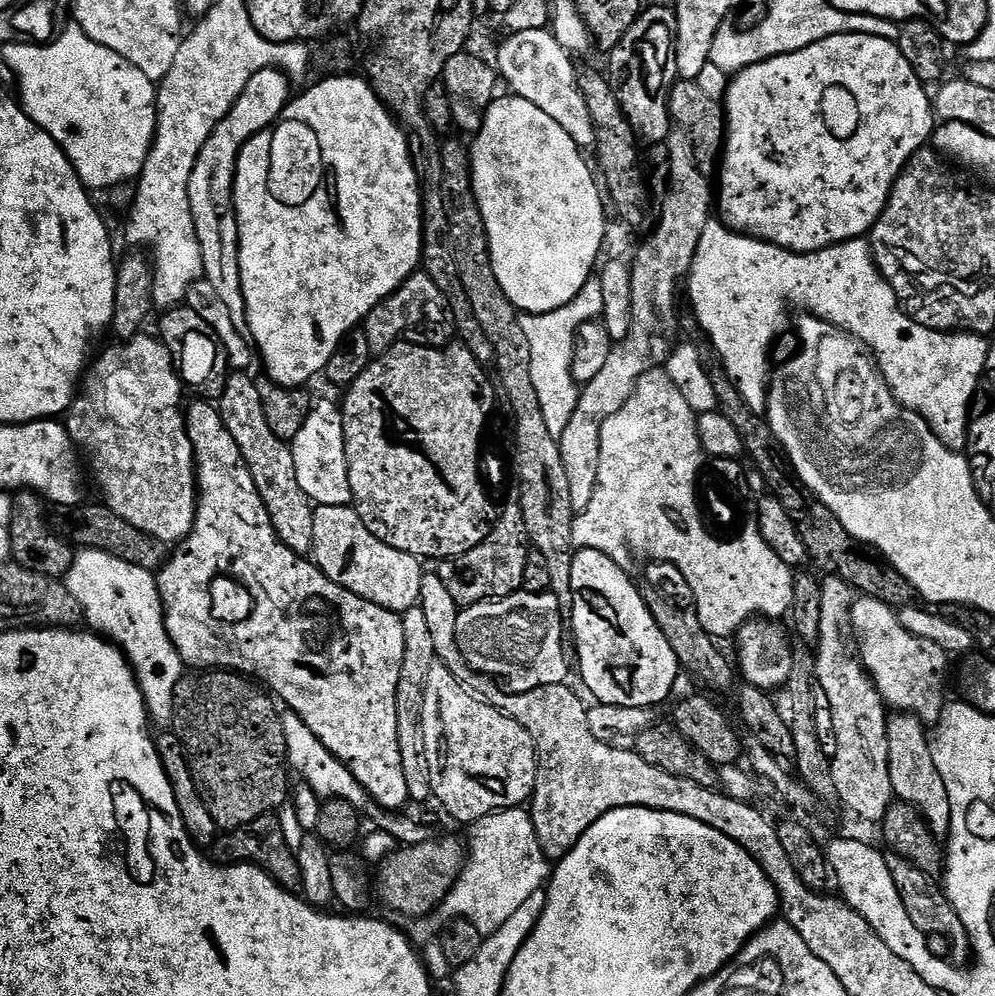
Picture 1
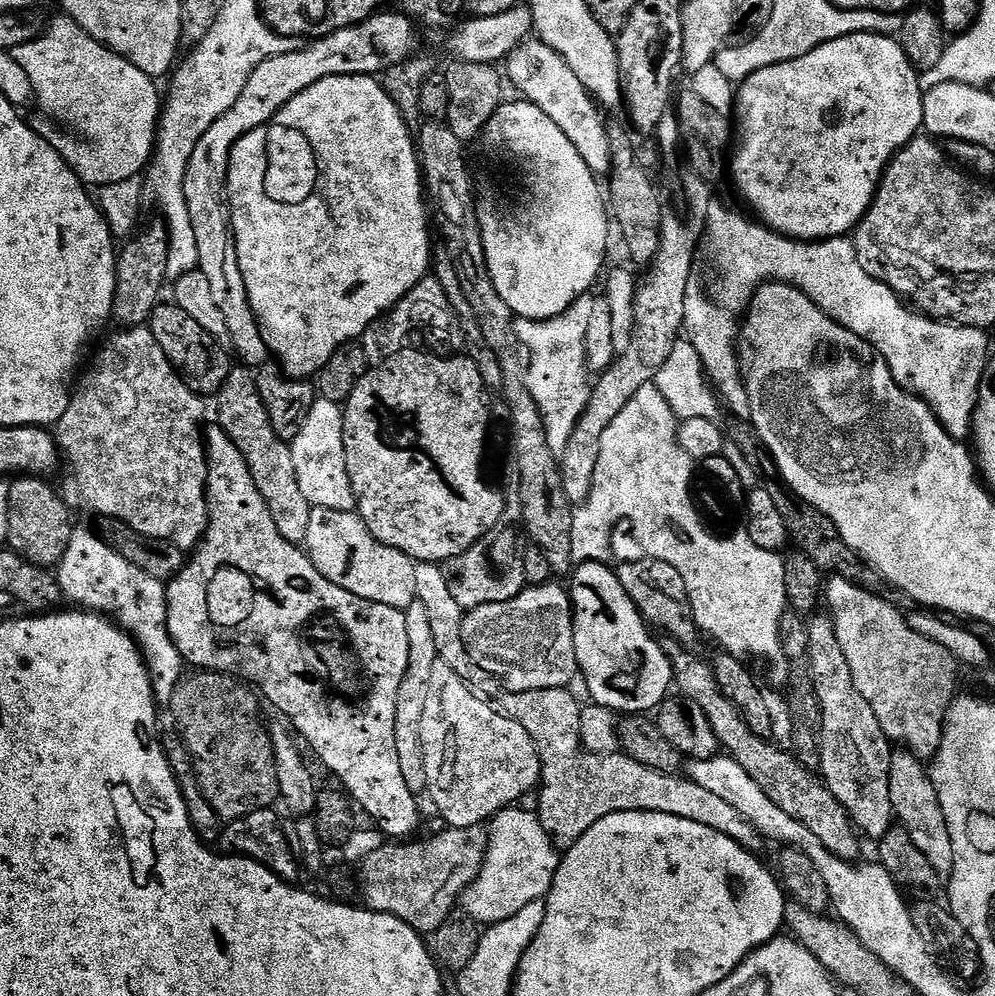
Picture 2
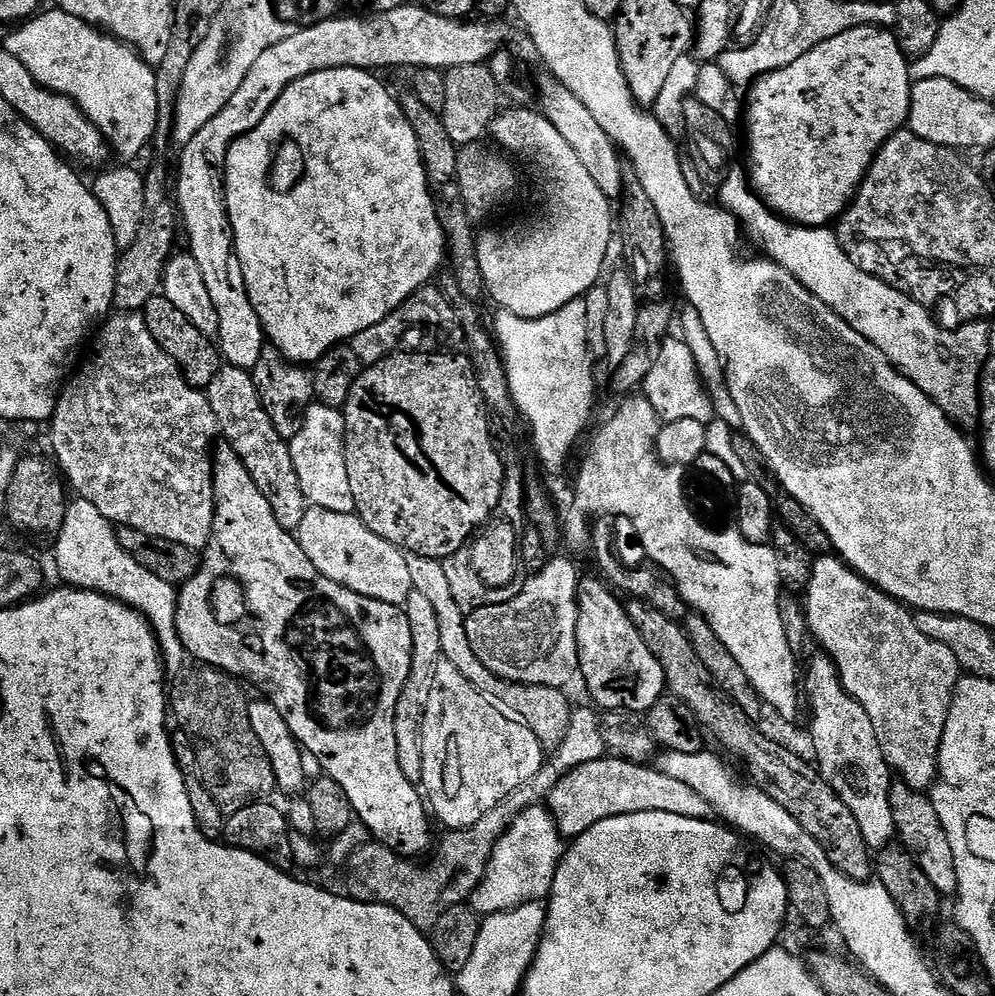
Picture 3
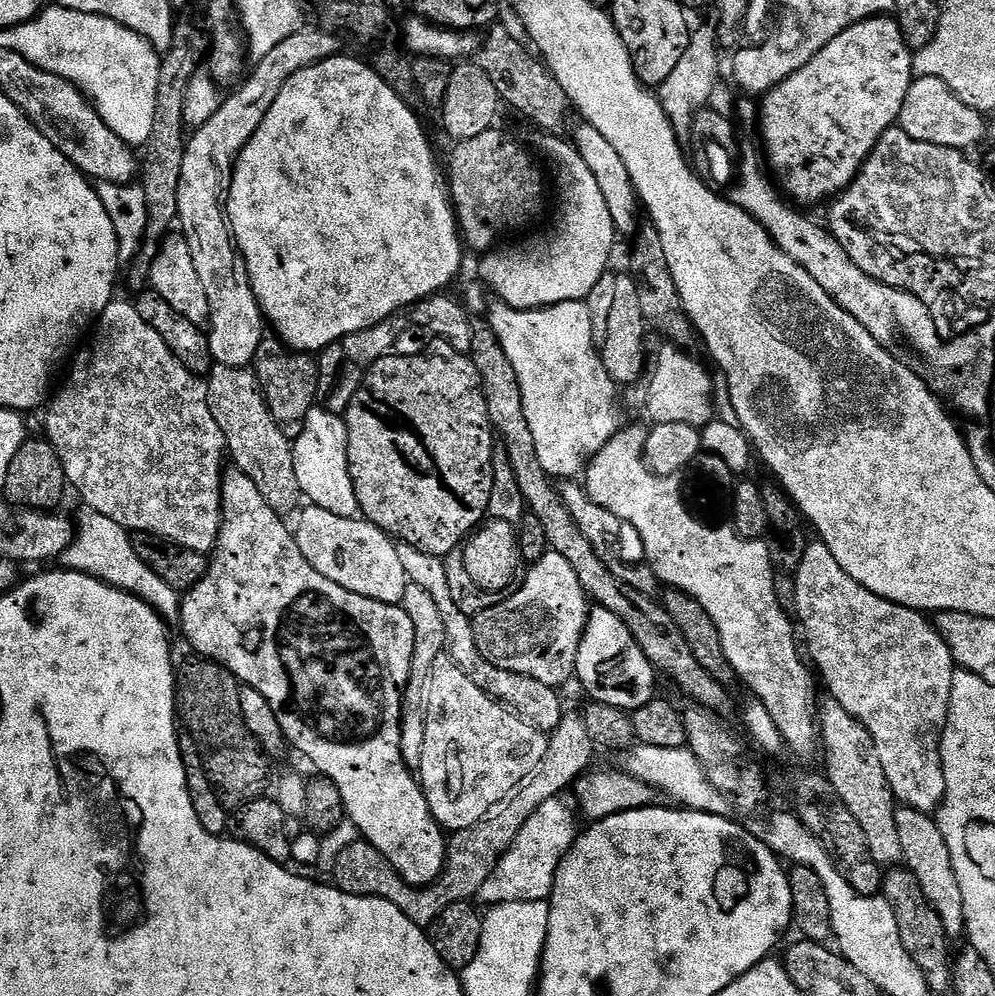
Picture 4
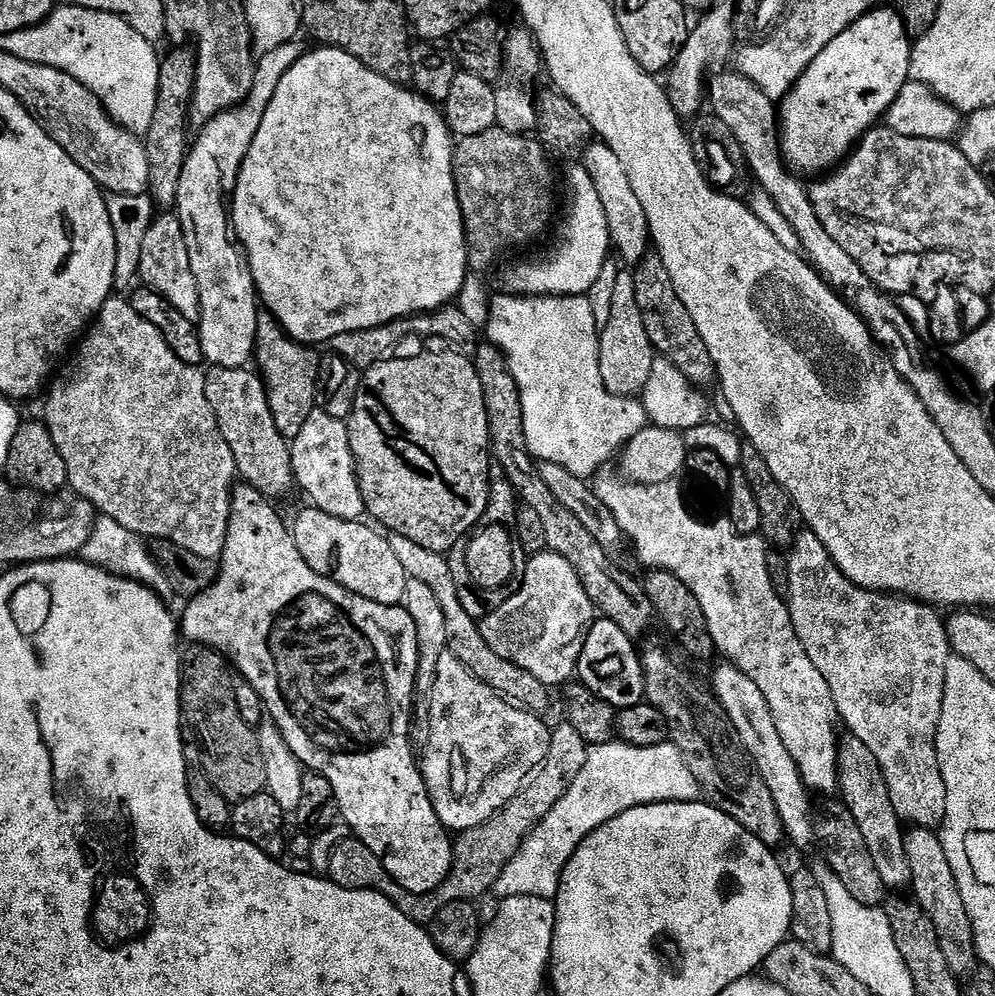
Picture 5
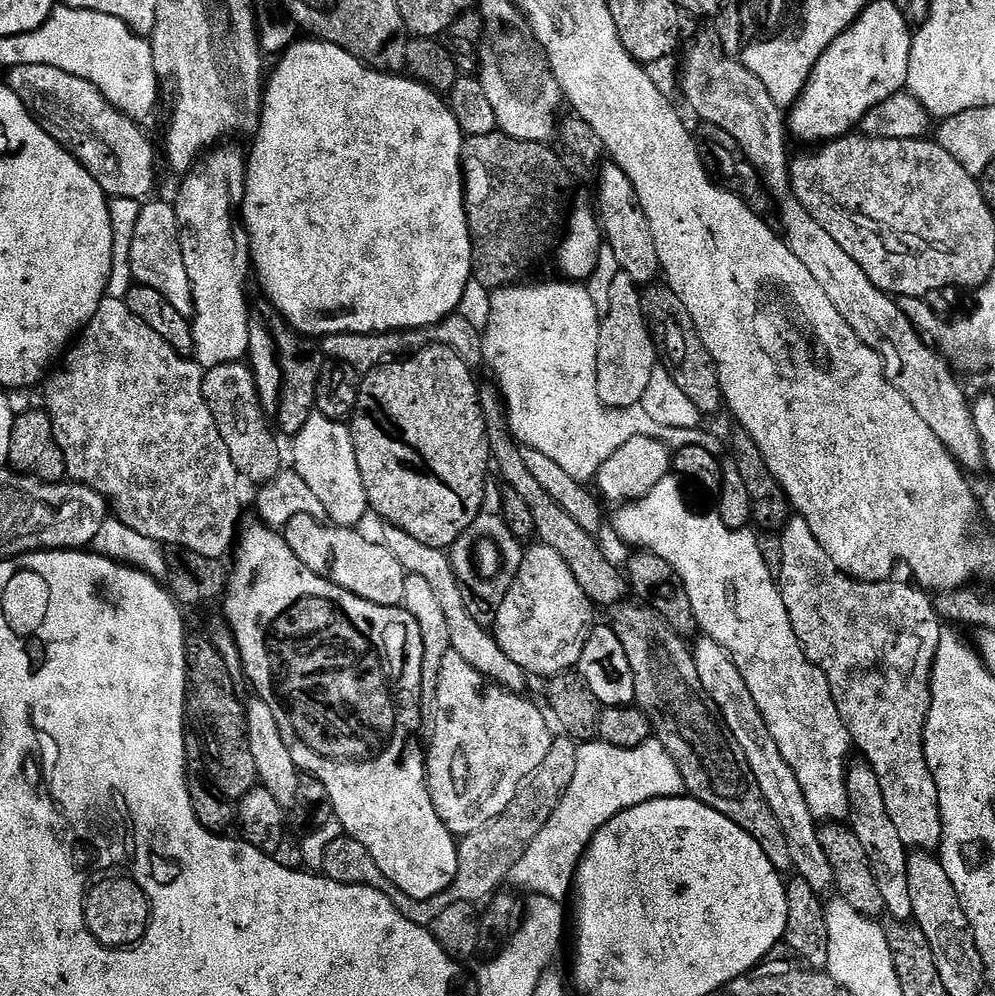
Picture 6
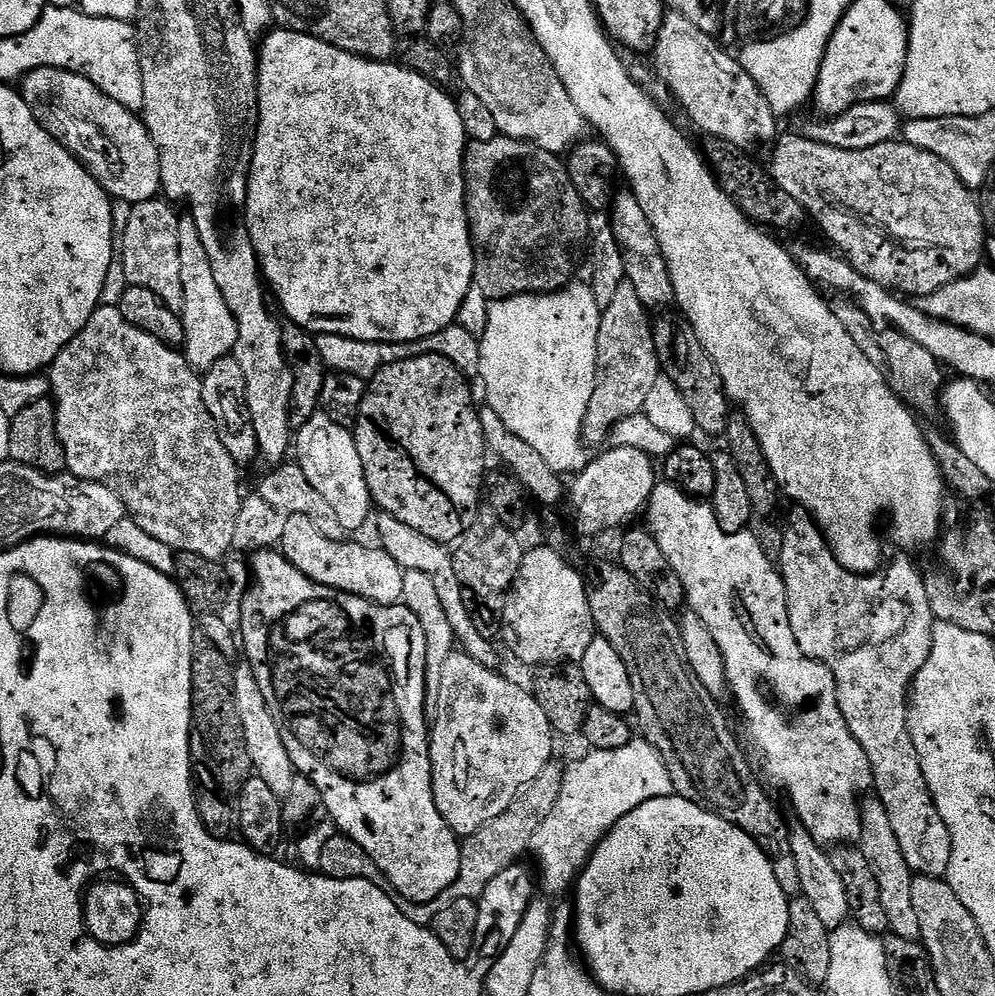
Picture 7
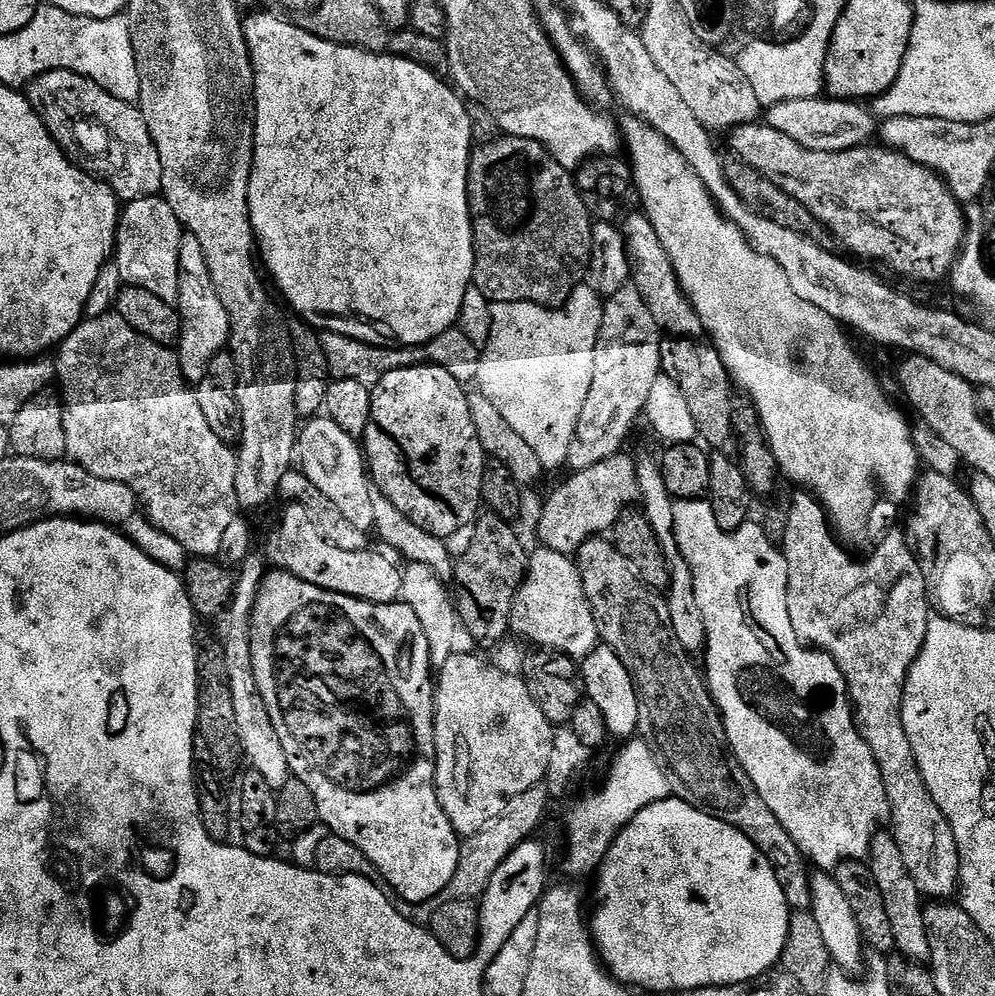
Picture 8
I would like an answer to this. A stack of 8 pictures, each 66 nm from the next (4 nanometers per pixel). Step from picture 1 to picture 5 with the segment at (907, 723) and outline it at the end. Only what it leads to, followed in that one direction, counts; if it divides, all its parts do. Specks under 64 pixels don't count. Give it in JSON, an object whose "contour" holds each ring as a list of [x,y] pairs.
{"contour":[[[909,827],[904,834],[906,842],[906,862],[910,862],[911,895],[915,903],[934,922],[934,931],[938,934],[938,946],[942,946],[942,955],[946,958],[946,966],[957,978],[967,977],[976,971],[978,957],[974,930],[970,922],[970,914],[966,914],[966,906],[962,906],[962,894],[958,894],[958,882],[954,878],[954,870],[950,870],[950,861],[946,858],[944,844],[939,835],[931,828]]]}

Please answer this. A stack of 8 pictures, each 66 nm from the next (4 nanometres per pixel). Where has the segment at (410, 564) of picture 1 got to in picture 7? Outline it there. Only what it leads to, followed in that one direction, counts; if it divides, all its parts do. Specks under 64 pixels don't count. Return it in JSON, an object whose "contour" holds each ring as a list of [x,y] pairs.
{"contour":[[[296,514],[285,519],[280,550],[296,569],[312,581],[330,586],[351,596],[360,596],[375,604],[399,604],[402,601],[402,578],[405,569],[379,546],[362,546],[350,540],[332,540],[321,535],[306,515]]]}

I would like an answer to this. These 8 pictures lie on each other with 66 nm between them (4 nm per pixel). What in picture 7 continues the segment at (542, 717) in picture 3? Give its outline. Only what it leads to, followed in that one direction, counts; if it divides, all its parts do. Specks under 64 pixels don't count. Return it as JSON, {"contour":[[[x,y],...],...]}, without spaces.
{"contour":[[[379,513],[375,520],[376,532],[380,535],[379,547],[383,548],[386,554],[390,554],[390,558],[397,560],[400,567],[405,570],[422,570],[422,574],[430,574],[438,598],[446,609],[446,618],[450,618],[450,626],[456,635],[457,645],[470,658],[474,658],[474,662],[482,662],[482,666],[487,668],[496,668],[498,662],[493,641],[476,629],[466,610],[466,602],[462,602],[462,586],[458,586],[458,574],[454,574],[451,551],[445,545],[426,538],[426,534],[418,534],[418,530],[406,526],[406,522],[400,522],[392,515]]]}

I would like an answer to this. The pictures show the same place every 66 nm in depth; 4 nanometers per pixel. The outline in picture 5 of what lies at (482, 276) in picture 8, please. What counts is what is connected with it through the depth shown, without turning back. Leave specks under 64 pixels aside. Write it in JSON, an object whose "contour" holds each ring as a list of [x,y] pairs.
{"contour":[[[498,126],[482,134],[459,137],[454,159],[456,193],[468,243],[468,266],[473,273],[487,274],[503,256],[534,243],[547,230],[556,204],[553,161],[539,139],[507,132]]]}

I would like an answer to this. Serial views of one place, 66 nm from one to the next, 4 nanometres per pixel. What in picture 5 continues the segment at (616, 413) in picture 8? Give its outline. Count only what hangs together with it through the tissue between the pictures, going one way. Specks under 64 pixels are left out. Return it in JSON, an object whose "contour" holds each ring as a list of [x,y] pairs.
{"contour":[[[621,270],[618,282],[614,282],[610,322],[600,329],[600,369],[606,390],[615,396],[639,397],[650,379],[657,357],[657,350],[650,342],[650,334],[646,334],[646,322],[642,322],[642,310],[638,310],[632,272]]]}

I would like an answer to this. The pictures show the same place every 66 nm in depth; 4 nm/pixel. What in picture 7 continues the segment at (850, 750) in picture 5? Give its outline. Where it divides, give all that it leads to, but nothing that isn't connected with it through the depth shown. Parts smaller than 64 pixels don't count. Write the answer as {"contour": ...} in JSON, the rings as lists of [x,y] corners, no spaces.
{"contour":[[[875,794],[869,795],[860,806],[858,847],[862,850],[862,854],[866,854],[866,862],[870,862],[870,870],[874,870],[874,879],[878,881],[882,906],[886,909],[888,932],[893,936],[919,940],[918,917],[912,896],[914,873],[906,858],[902,858],[902,846],[898,846],[898,837],[890,827],[890,814],[886,814],[886,806],[882,806],[879,796]]]}

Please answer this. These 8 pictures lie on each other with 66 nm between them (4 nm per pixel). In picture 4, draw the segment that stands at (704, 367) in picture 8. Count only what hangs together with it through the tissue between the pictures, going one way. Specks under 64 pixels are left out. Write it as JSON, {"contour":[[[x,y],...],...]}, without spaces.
{"contour":[[[648,222],[637,231],[632,244],[632,269],[630,275],[633,282],[638,286],[638,299],[642,306],[642,314],[644,315],[644,323],[649,329],[652,328],[660,336],[665,336],[669,345],[675,345],[679,349],[691,349],[692,343],[697,343],[698,333],[692,327],[692,321],[689,320],[687,314],[684,313],[684,307],[680,301],[678,294],[678,286],[674,286],[674,274],[670,274],[670,265],[666,262],[666,253],[662,246],[662,234],[658,234],[658,230],[652,223]]]}

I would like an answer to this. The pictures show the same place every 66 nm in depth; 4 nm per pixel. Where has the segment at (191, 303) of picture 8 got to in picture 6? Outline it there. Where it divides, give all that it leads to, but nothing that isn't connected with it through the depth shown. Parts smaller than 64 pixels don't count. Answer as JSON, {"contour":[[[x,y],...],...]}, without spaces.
{"contour":[[[217,146],[207,153],[197,163],[196,167],[191,172],[183,177],[184,180],[180,184],[180,193],[174,199],[174,207],[176,217],[180,223],[180,245],[182,246],[182,259],[186,261],[186,274],[190,274],[190,286],[194,290],[194,310],[196,315],[191,317],[192,333],[194,334],[194,346],[196,351],[194,359],[201,368],[207,370],[214,366],[222,366],[223,364],[234,364],[243,361],[248,355],[248,347],[250,346],[250,330],[254,327],[254,320],[248,313],[248,296],[244,293],[244,283],[247,282],[248,276],[250,280],[250,252],[246,247],[245,241],[236,237],[236,228],[238,232],[238,198],[244,194],[244,177],[246,175],[246,156],[245,153],[240,153],[236,148],[224,148],[228,146]]]}

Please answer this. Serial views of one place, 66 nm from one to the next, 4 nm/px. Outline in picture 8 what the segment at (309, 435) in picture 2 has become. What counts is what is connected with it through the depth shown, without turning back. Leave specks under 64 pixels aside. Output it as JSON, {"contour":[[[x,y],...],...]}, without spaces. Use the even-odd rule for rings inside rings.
{"contour":[[[312,418],[308,424],[298,432],[298,464],[304,475],[310,478],[310,482],[338,510],[342,518],[350,522],[350,526],[358,526],[365,530],[373,527],[374,515],[372,503],[370,503],[370,480],[366,473],[366,461],[358,440],[346,434],[340,426],[327,418]],[[321,419],[321,420],[320,420]]]}

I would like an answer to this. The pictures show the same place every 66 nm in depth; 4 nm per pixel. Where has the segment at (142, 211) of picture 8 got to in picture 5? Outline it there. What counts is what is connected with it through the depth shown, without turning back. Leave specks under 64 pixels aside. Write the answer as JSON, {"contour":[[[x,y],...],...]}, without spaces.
{"contour":[[[160,214],[153,220],[146,238],[142,241],[142,262],[140,263],[139,283],[154,290],[179,310],[185,318],[199,321],[202,302],[198,290],[198,278],[190,267],[190,250],[186,250],[186,234],[182,234],[182,222],[175,214]]]}

